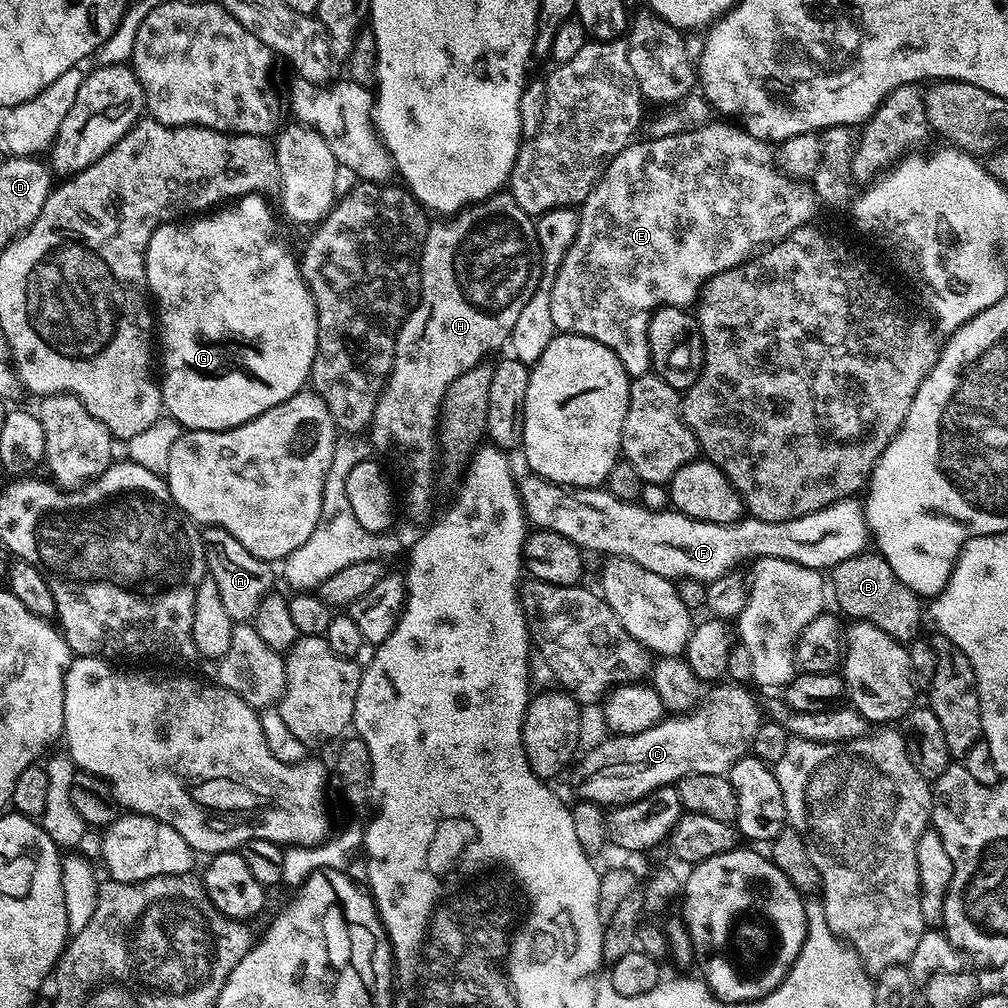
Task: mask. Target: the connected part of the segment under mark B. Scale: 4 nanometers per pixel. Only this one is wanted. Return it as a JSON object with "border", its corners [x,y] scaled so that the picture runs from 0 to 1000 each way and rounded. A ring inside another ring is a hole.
{"border":[[[858,546],[847,554],[839,554],[839,558],[828,560],[823,564],[823,587],[829,590],[830,601],[839,610],[845,611],[841,613],[846,616],[857,615],[871,621],[871,625],[894,637],[904,637],[914,630],[914,592],[905,587],[903,581],[899,581],[899,577],[887,569],[883,558],[868,547]]]}

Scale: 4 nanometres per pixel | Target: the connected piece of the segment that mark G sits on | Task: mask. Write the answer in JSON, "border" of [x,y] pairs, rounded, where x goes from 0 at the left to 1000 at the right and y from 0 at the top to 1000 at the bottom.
{"border":[[[258,192],[239,194],[209,212],[202,212],[186,220],[162,222],[160,226],[153,228],[147,241],[143,253],[143,271],[147,273],[147,288],[157,307],[157,345],[158,348],[159,345],[163,348],[163,377],[161,373],[158,378],[159,392],[163,394],[162,408],[177,418],[180,426],[220,429],[224,425],[235,425],[237,421],[243,421],[253,413],[259,413],[264,407],[284,399],[307,380],[310,372],[310,360],[313,354],[313,302],[310,299],[310,289],[306,287],[306,281],[302,279],[295,251],[293,254],[286,247],[285,240],[278,235],[274,214],[262,198],[265,197]]]}

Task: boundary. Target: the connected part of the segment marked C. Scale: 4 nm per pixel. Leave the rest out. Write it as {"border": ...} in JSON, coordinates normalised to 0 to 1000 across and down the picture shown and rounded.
{"border":[[[714,677],[709,680],[706,688],[699,689],[686,706],[667,708],[650,718],[645,724],[637,724],[637,728],[628,730],[604,729],[604,734],[596,736],[592,742],[583,746],[579,755],[574,755],[579,766],[591,766],[583,770],[572,780],[572,791],[596,800],[625,798],[637,793],[651,782],[670,779],[671,775],[685,768],[721,768],[738,750],[746,745],[746,737],[756,717],[754,698],[741,687],[737,678]]]}

